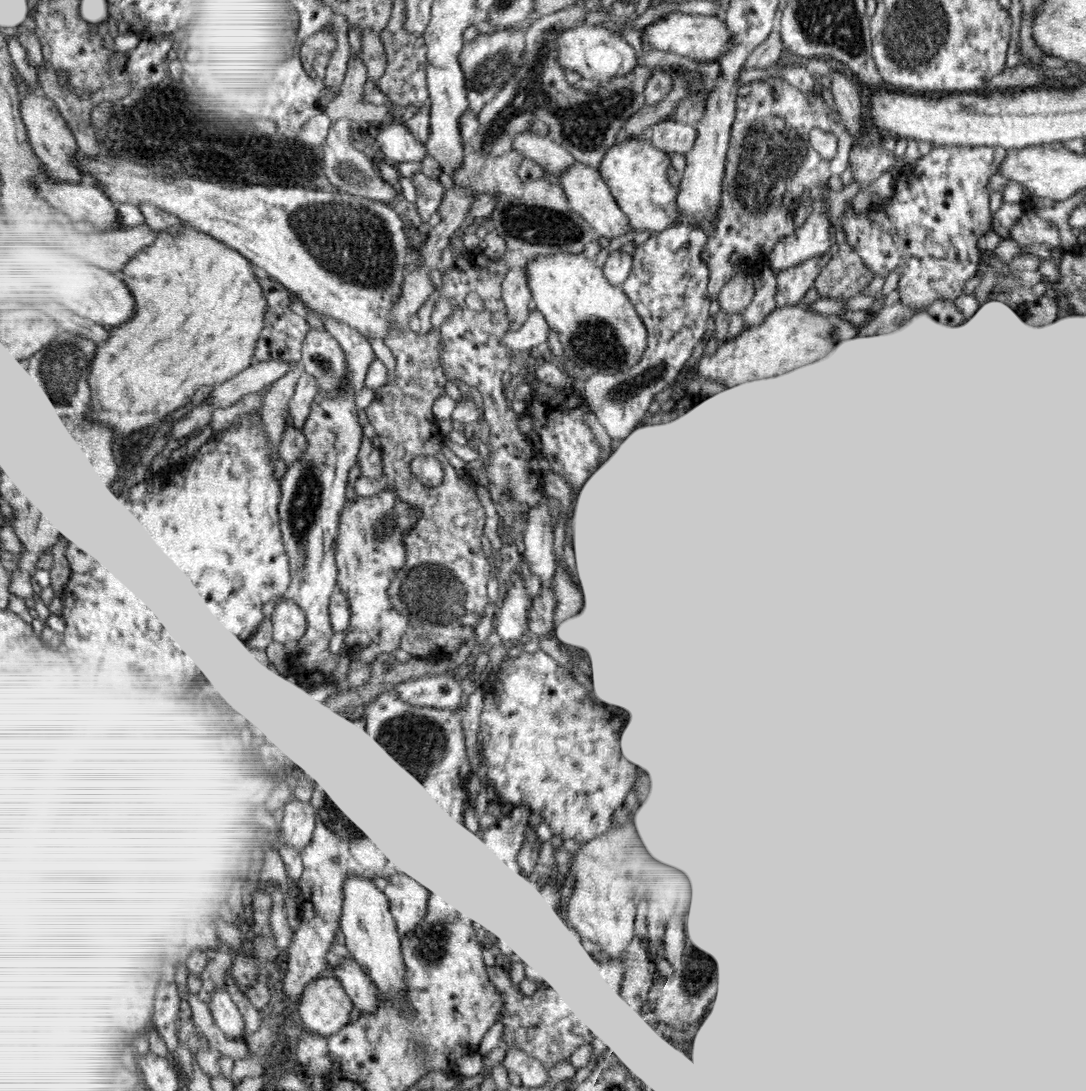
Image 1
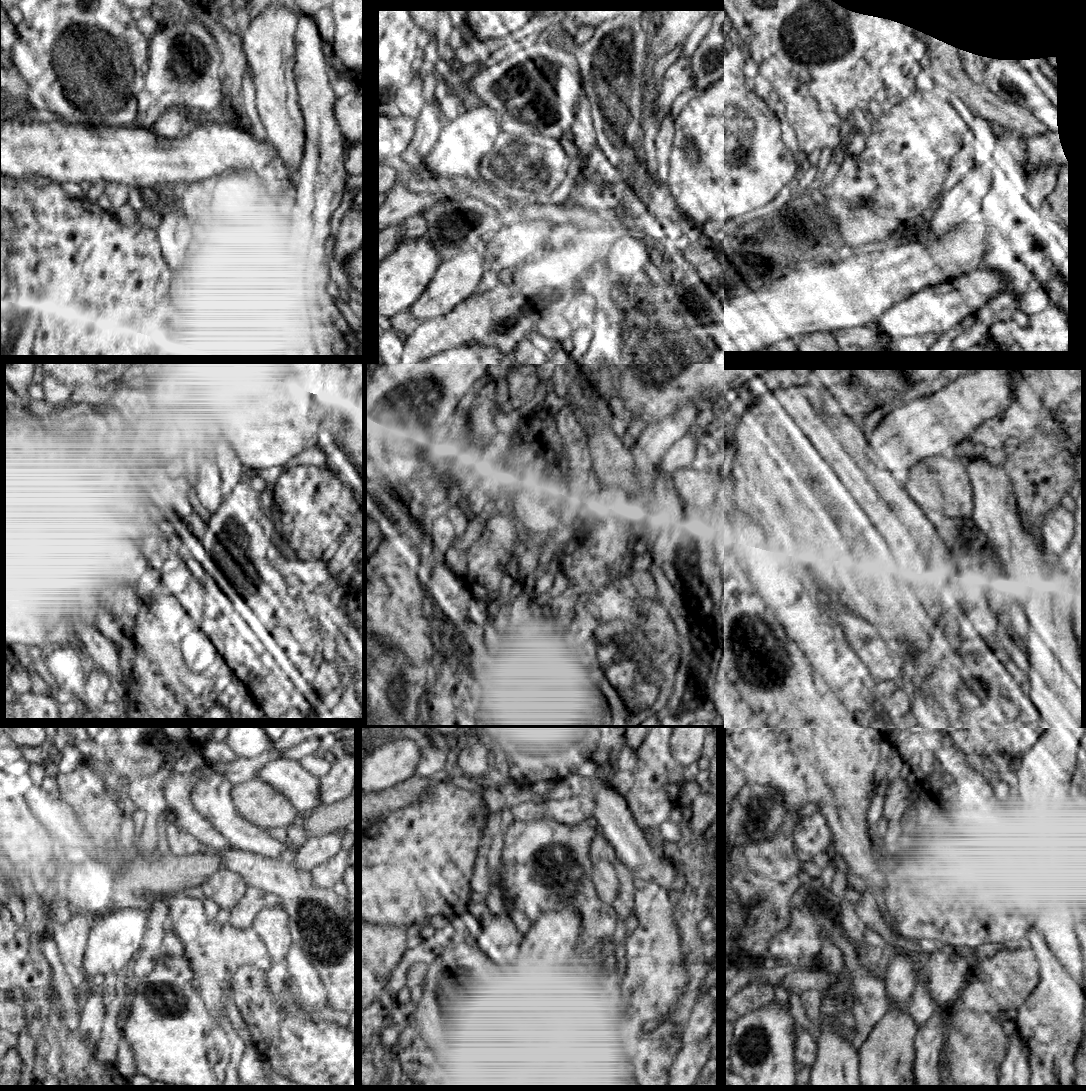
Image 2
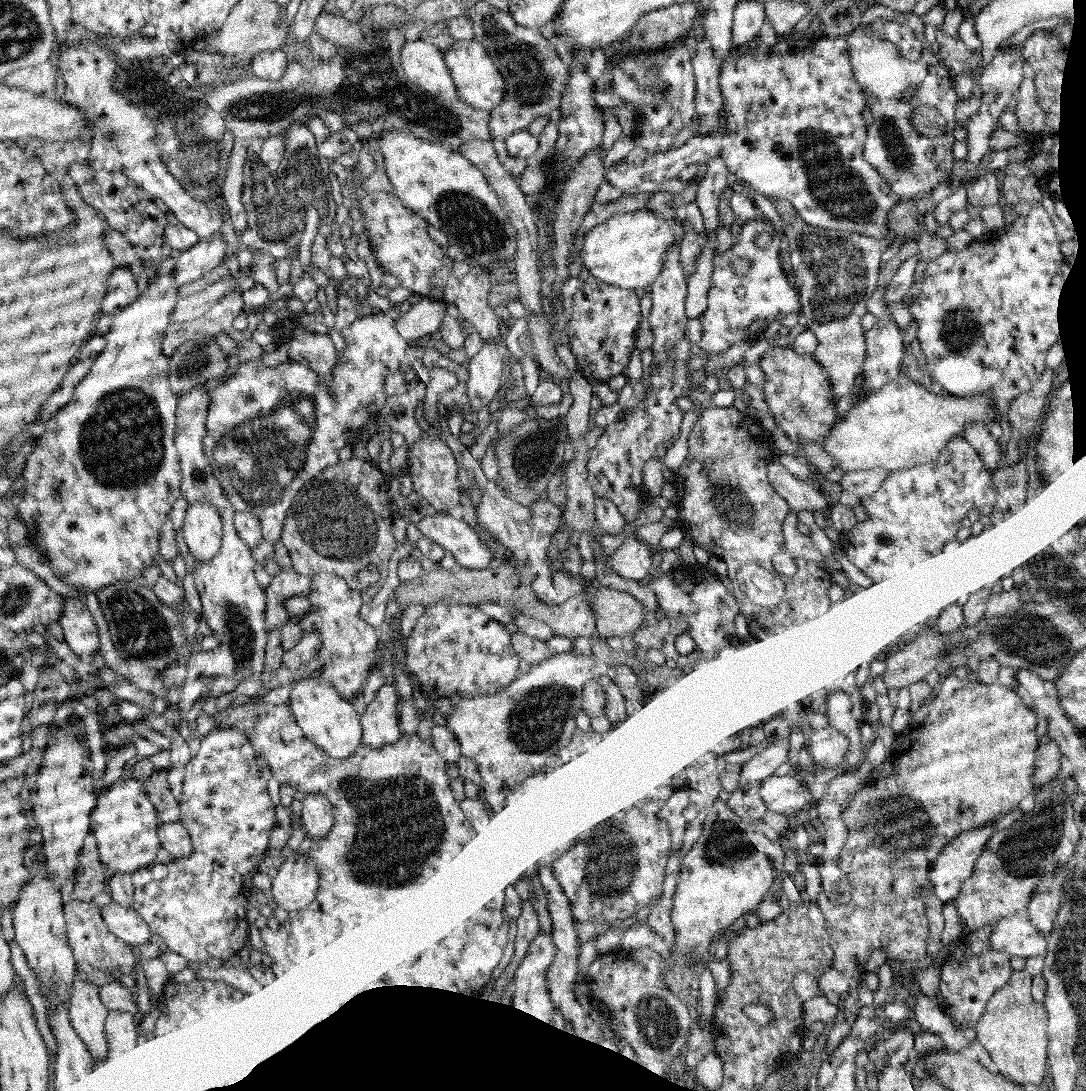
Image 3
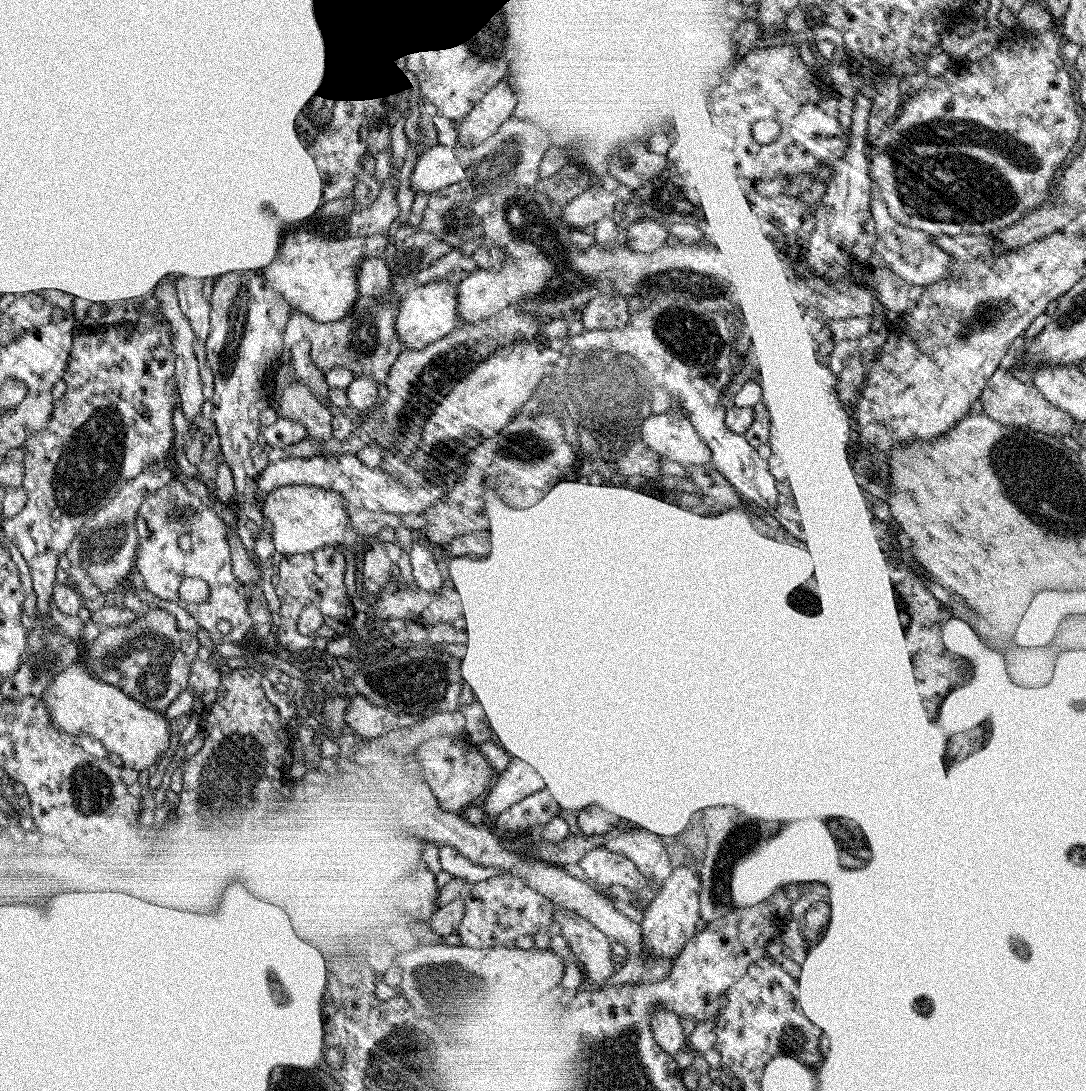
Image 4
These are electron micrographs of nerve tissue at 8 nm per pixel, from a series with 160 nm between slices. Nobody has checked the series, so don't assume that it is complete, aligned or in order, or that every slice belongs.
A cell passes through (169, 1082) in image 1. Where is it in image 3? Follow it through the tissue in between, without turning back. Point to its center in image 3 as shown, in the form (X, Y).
(121, 920)

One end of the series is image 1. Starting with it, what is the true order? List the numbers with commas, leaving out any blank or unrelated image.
1, 2, 3, 4

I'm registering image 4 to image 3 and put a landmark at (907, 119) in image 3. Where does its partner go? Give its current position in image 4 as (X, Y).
(19, 404)

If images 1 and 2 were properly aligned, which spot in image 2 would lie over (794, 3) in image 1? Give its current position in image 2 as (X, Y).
(232, 67)

